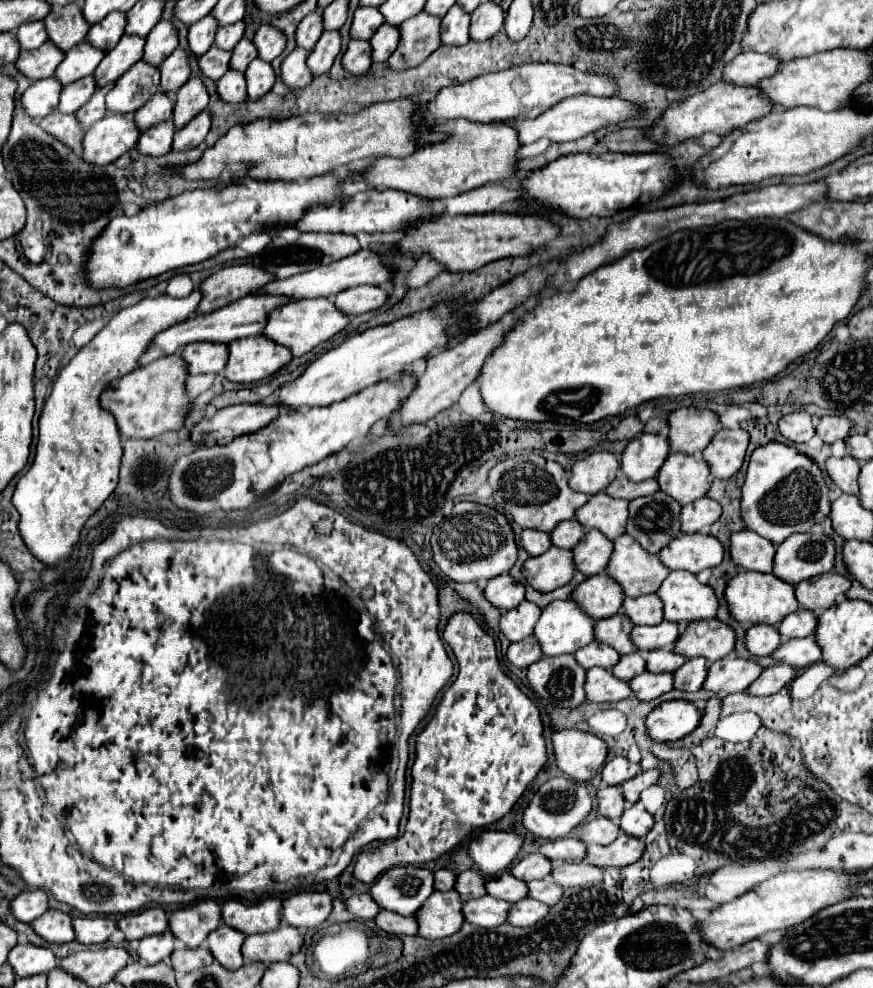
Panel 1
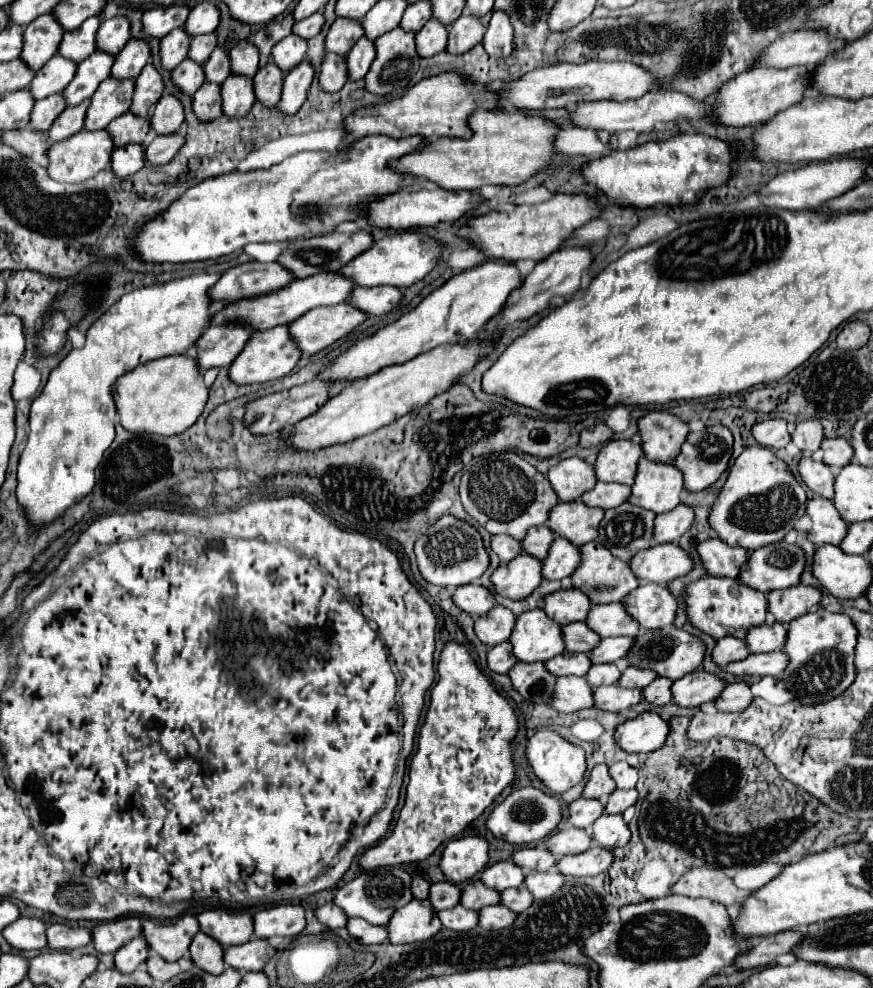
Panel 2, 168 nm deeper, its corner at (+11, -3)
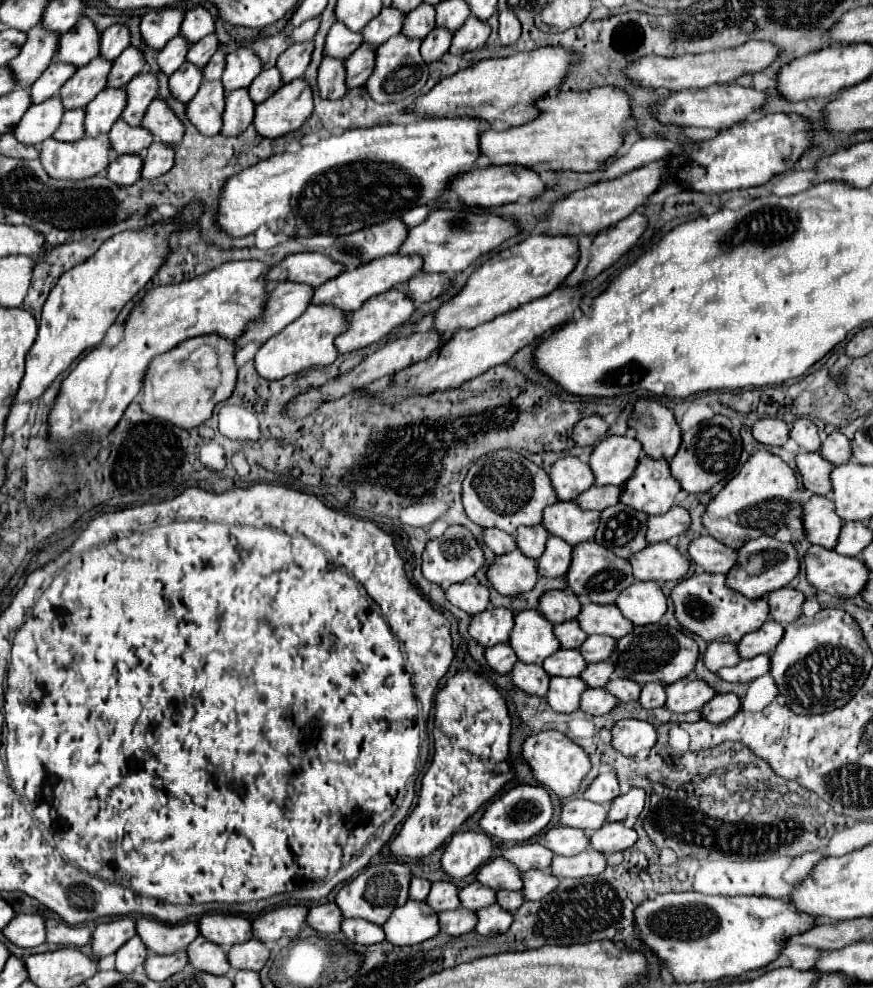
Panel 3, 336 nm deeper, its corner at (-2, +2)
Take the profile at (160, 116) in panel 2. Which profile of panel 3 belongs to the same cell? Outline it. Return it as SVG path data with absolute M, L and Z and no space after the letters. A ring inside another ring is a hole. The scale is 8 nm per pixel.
M155 99L147 107L147 113L145 113L145 119L141 121L141 127L145 127L161 143L171 145L171 147L175 147L183 139L183 123L169 109L169 105L161 99Z

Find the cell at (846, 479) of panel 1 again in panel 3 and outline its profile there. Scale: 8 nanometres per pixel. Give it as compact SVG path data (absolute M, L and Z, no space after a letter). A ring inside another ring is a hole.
M799 453L795 457L797 471L801 475L801 483L805 489L829 497L831 493L831 481L829 473L833 471L831 463L827 463L819 453Z

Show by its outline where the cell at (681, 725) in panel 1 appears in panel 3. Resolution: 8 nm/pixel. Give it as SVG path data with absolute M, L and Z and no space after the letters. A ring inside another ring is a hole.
M639 719L617 721L613 725L611 733L613 733L611 745L627 757L637 755L639 751L649 751L657 741L655 727L645 721L639 721Z

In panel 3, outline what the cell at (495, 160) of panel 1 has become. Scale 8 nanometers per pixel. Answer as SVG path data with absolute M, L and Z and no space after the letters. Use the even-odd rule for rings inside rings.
M613 85L595 87L589 91L557 91L539 99L537 107L541 109L541 117L525 125L505 131L487 129L485 133L481 133L481 155L485 155L491 165L523 165L535 171L597 171L623 145L625 123L631 119L631 97L625 89Z

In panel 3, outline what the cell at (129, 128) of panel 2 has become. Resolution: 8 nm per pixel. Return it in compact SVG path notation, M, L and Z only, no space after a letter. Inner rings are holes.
M123 119L115 121L107 133L109 145L119 155L145 155L147 147L153 143L153 135L143 127L129 127Z

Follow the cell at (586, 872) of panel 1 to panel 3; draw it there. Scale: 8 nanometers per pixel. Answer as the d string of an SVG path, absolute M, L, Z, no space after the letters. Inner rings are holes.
M533 869L533 871L525 871L521 875L523 879L523 899L525 901L539 901L543 899L547 893L551 893L555 887L557 887L557 877L553 877L551 873L543 873L539 869Z

